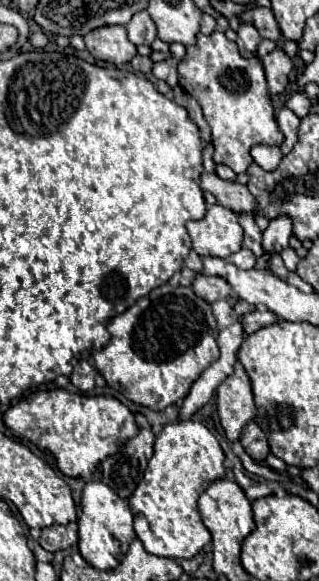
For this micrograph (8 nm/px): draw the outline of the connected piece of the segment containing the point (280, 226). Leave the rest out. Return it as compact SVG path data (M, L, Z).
M281 215L281 217L277 217L277 219L273 219L273 221L269 223L269 227L267 227L265 233L263 233L263 249L265 249L265 253L263 253L261 257L257 257L255 269L261 269L261 271L269 269L269 259L271 259L271 255L273 255L273 253L281 253L281 251L289 245L291 231L293 231L291 221L289 221L289 217L285 217L285 215Z

